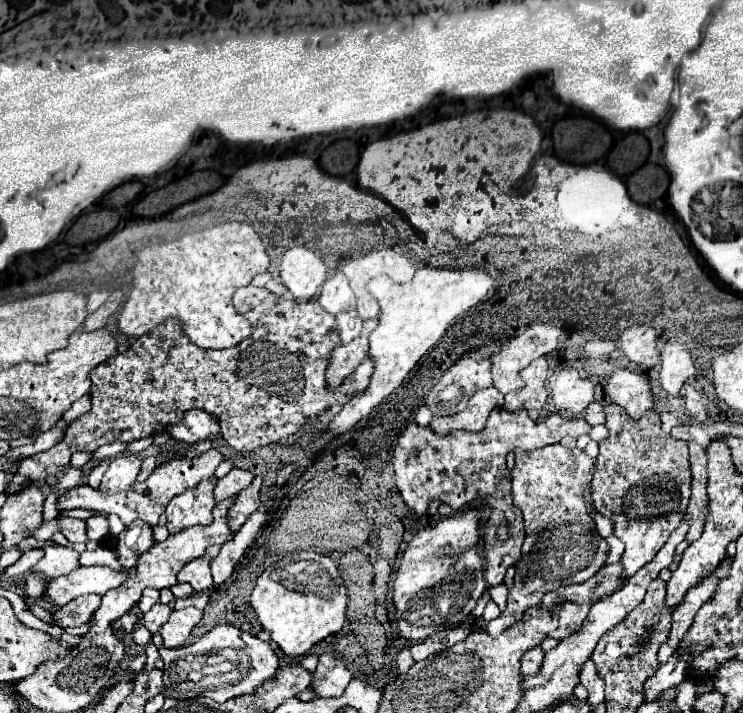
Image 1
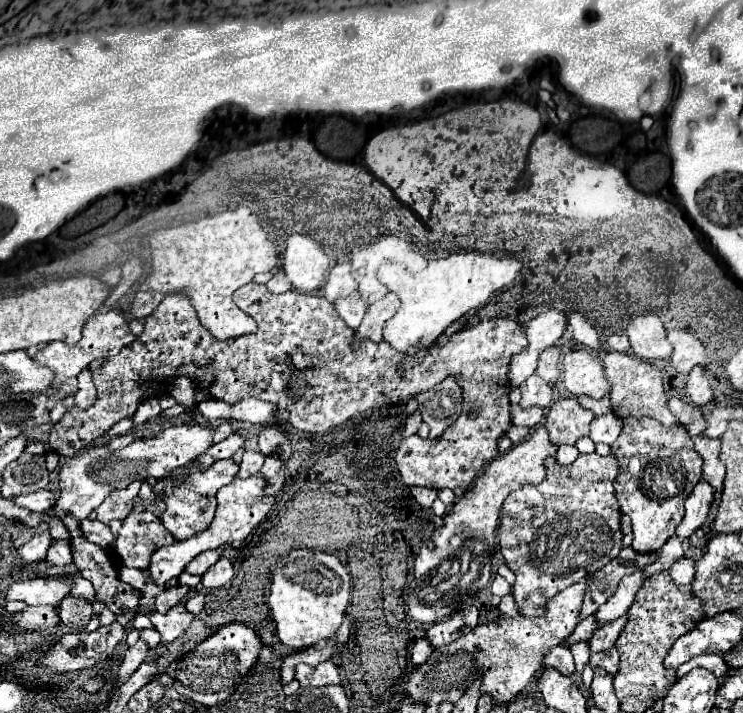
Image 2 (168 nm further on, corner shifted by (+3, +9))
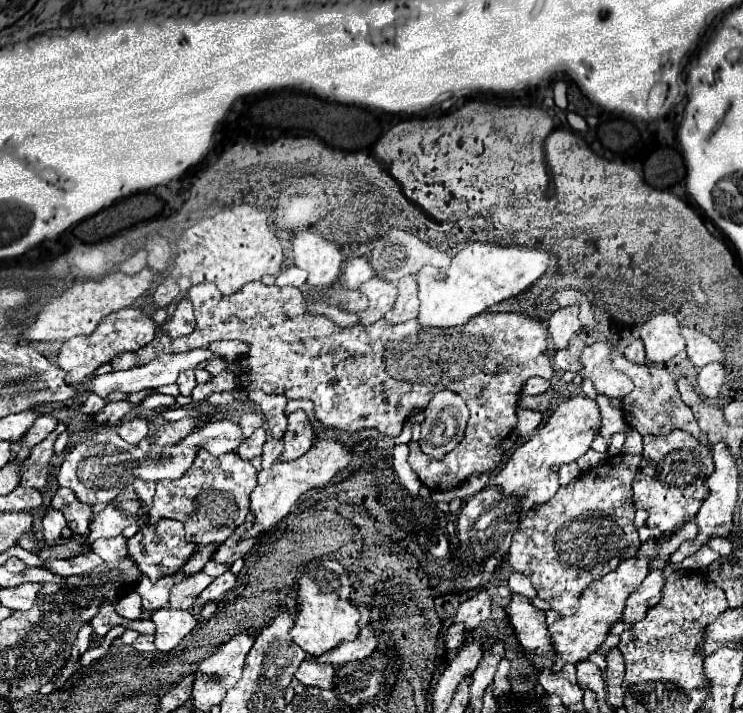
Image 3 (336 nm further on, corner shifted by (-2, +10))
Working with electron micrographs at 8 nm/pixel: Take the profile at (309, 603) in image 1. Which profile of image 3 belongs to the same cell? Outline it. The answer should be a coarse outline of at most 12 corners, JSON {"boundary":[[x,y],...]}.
{"boundary":[[310,561],[292,639],[320,657],[354,641],[360,611],[346,569]]}

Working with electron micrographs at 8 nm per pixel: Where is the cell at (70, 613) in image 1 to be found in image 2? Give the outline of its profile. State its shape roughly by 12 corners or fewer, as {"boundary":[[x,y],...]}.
{"boundary":[[65,596],[59,604],[61,622],[83,630],[93,616],[85,598]]}

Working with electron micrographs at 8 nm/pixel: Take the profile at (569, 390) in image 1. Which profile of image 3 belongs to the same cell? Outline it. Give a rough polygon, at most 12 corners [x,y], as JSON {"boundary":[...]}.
{"boundary":[[612,339],[588,345],[580,375],[598,393],[624,397],[632,381],[612,367]]}

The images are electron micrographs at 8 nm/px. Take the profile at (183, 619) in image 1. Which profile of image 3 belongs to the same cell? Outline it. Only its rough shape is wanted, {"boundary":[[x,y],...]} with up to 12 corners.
{"boundary":[[158,609],[154,645],[174,649],[196,627],[194,615]]}

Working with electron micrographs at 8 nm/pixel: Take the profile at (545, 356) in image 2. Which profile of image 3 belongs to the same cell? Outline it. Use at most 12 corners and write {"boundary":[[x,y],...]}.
{"boundary":[[576,335],[566,349],[554,355],[556,371],[582,369],[584,339]]}

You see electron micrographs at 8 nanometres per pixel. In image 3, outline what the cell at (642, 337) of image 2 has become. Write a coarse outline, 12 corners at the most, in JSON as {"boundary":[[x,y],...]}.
{"boundary":[[670,313],[644,323],[650,363],[666,363],[686,347]]}

